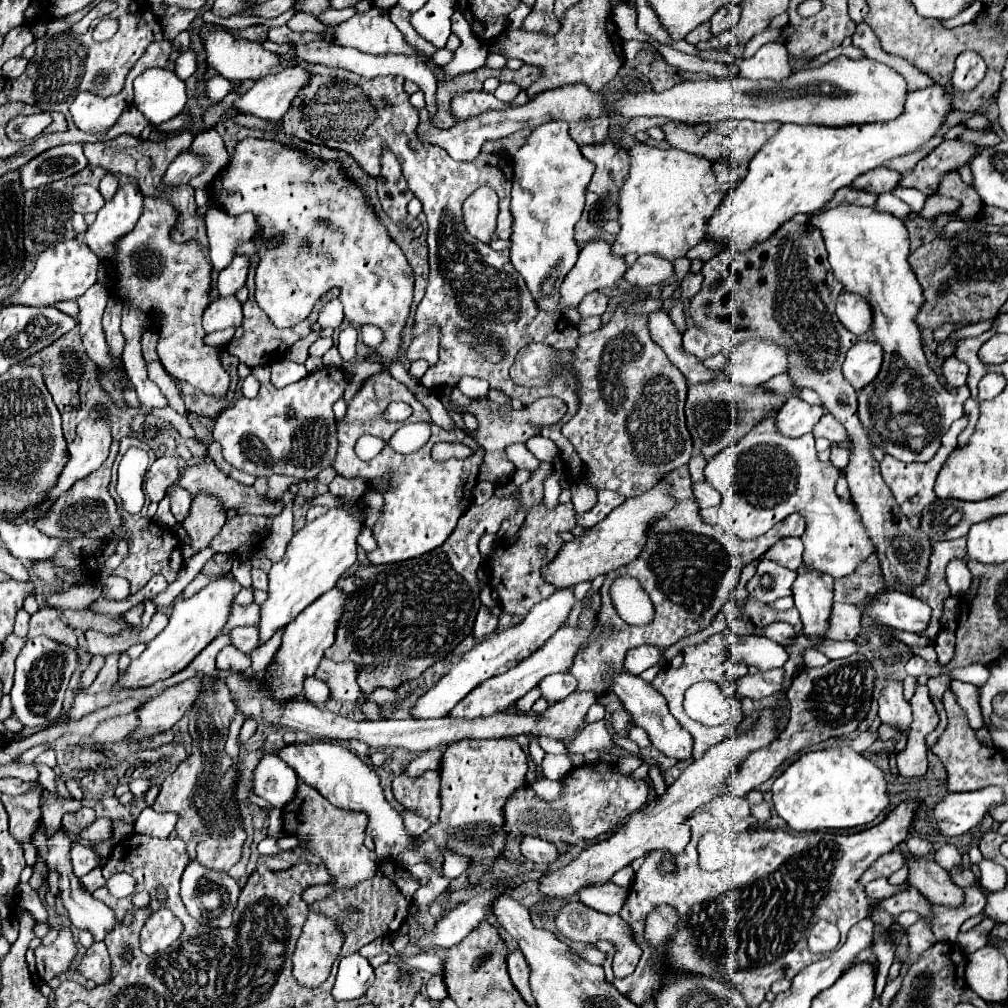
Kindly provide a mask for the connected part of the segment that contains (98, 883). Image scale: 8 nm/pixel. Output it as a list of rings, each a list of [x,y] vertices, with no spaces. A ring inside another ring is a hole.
[[[100,866],[92,870],[84,877],[80,878],[80,881],[83,888],[91,894],[96,889],[106,885],[106,881],[102,876],[102,868]]]

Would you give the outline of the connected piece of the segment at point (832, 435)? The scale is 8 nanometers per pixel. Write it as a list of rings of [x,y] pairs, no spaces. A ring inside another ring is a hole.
[[[830,413],[822,415],[822,419],[814,425],[812,433],[814,437],[824,437],[828,441],[848,441],[844,427]]]

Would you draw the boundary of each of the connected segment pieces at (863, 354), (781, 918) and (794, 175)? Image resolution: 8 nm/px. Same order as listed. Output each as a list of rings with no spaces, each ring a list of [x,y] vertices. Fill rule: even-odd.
[[[858,341],[846,353],[846,361],[842,369],[848,383],[856,391],[860,391],[878,375],[880,365],[882,365],[882,347],[872,341]]]
[[[904,799],[886,815],[882,823],[850,835],[812,833],[804,839],[786,831],[762,827],[752,829],[750,847],[740,851],[740,869],[738,865],[730,865],[716,873],[704,871],[698,865],[698,841],[704,833],[714,831],[712,815],[696,813],[688,819],[692,841],[684,853],[670,857],[662,851],[650,851],[646,855],[642,867],[634,875],[630,895],[620,911],[620,917],[634,929],[636,937],[642,937],[644,919],[656,905],[668,903],[676,907],[680,915],[678,933],[672,937],[668,949],[668,961],[674,969],[686,969],[710,977],[726,977],[732,981],[734,989],[744,995],[748,1005],[760,1005],[774,981],[792,981],[804,967],[828,957],[826,953],[810,953],[806,945],[810,929],[820,919],[832,921],[846,939],[850,927],[868,915],[872,899],[868,899],[864,889],[858,885],[858,877],[878,857],[890,853],[908,837],[920,805],[922,799]],[[666,859],[672,859],[676,865],[672,873],[660,873],[660,863]],[[740,939],[742,951],[748,951],[748,961],[742,961],[742,967],[738,961]]]
[[[966,51],[956,59],[950,87],[934,83],[922,91],[910,91],[904,101],[904,111],[894,121],[846,127],[782,125],[780,131],[752,157],[746,177],[726,195],[724,203],[708,221],[706,233],[714,239],[724,239],[728,249],[744,253],[754,243],[768,239],[792,215],[810,215],[818,211],[840,187],[850,185],[858,175],[928,143],[942,129],[944,119],[952,111],[954,91],[964,93],[974,89],[984,75],[984,59],[974,51]]]

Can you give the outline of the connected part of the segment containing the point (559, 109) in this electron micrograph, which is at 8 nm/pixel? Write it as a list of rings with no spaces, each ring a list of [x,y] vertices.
[[[568,85],[568,87],[562,87],[562,89],[552,89],[552,91],[540,93],[540,95],[536,95],[534,99],[530,99],[522,107],[512,107],[512,109],[502,109],[502,111],[486,111],[486,113],[482,113],[478,117],[472,117],[468,121],[456,123],[450,129],[434,127],[430,123],[428,111],[424,107],[419,112],[420,125],[418,125],[418,135],[420,135],[422,141],[436,143],[436,145],[444,147],[450,153],[450,157],[456,159],[456,161],[474,161],[474,157],[480,155],[482,143],[486,139],[500,139],[500,137],[506,137],[506,135],[510,135],[514,131],[520,131],[520,129],[532,131],[534,127],[544,125],[546,121],[552,121],[552,119],[584,121],[588,117],[598,117],[598,115],[602,115],[602,103],[604,103],[604,109],[610,111],[610,103],[608,103],[608,97],[604,93],[592,93],[586,85]]]

